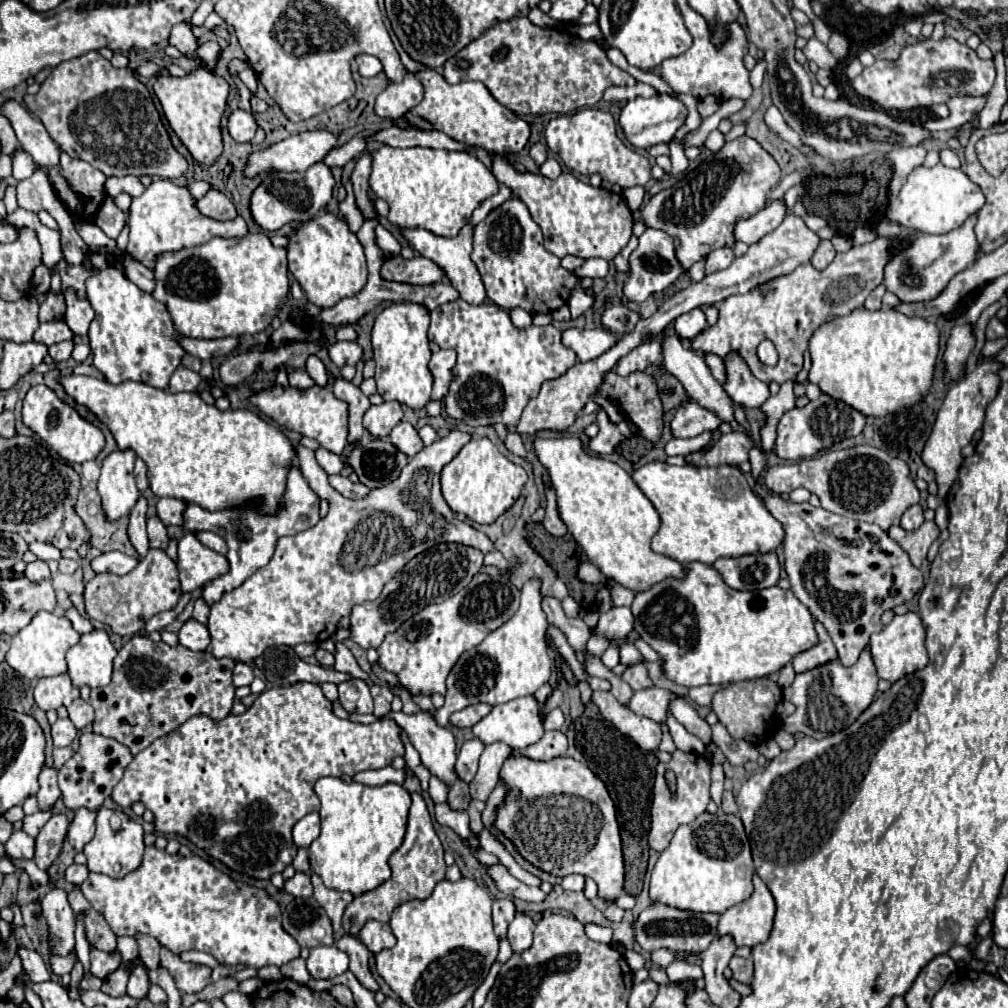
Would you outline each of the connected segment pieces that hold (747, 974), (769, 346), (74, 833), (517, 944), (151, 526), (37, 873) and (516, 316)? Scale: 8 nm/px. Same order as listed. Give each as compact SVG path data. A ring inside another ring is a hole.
M732 956L730 968L732 968L732 972L734 972L734 980L738 980L738 982L742 982L742 984L752 984L754 966L752 966L752 960L750 960L750 958Z
M764 340L759 344L757 355L760 361L765 365L772 365L772 363L777 363L778 361L778 353L770 340Z
M74 812L74 820L68 828L68 842L74 846L74 850L82 852L82 848L92 840L94 836L94 818L96 812Z
M516 914L508 928L508 942L512 946L512 952L524 952L532 946L532 932L534 922L526 914Z
M148 518L148 538L150 538L150 548L160 548L166 550L168 548L168 534L164 524L160 524L160 520Z
M12 860L18 868L24 868L28 874L30 874L30 878L32 878L32 882L34 884L40 884L40 886L48 886L50 884L50 878L48 878L48 872L42 872L32 860Z
M524 308L510 310L510 318L512 318L516 328L530 328L532 326L532 318L530 318L530 314Z

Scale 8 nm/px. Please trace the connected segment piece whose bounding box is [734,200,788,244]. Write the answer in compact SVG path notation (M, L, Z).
M774 200L766 208L762 208L758 214L754 214L746 220L740 220L734 228L734 236L740 242L754 244L762 236L766 236L768 232L778 228L782 224L782 220L786 218L786 214L788 214L788 208L784 206L784 200Z

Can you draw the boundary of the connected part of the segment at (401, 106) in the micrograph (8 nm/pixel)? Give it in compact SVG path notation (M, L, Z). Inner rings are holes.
M406 74L402 82L390 82L386 86L386 90L376 98L376 114L382 118L400 118L404 116L410 108L414 108L424 96L424 88L422 82L412 76Z

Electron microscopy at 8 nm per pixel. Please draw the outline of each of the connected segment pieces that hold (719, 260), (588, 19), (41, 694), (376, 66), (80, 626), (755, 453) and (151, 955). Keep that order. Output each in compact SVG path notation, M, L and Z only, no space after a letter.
M728 246L710 252L708 258L706 258L706 274L712 274L712 272L718 272L718 270L728 268L734 258L736 258L736 256L734 256L732 248L728 248Z
M588 4L588 6L582 10L580 18L578 18L576 22L572 22L570 26L584 26L584 24L592 24L592 22L596 22L596 20L598 20L598 10L594 8L594 4Z
M68 674L52 676L52 678L40 678L34 688L34 702L40 710L60 708L68 706L74 698L78 698L78 688L72 686Z
M358 54L356 64L358 64L360 76L376 76L378 72L382 72L380 60L376 56L370 56L370 54Z
M76 608L66 610L66 612L64 612L64 616L68 616L68 620L74 624L74 628L76 628L76 632L78 632L78 634L88 634L88 632L92 632L92 630L94 630L94 628L92 628L92 624L90 624L90 620L88 620L88 618L82 618L82 616L76 612Z
M756 446L750 450L750 464L752 464L752 476L758 478L760 472L764 470L764 464L766 464L766 452L764 450L758 450Z
M137 933L134 936L139 951L139 958L143 961L148 969L154 969L160 965L160 950L161 945L159 942L148 935Z

